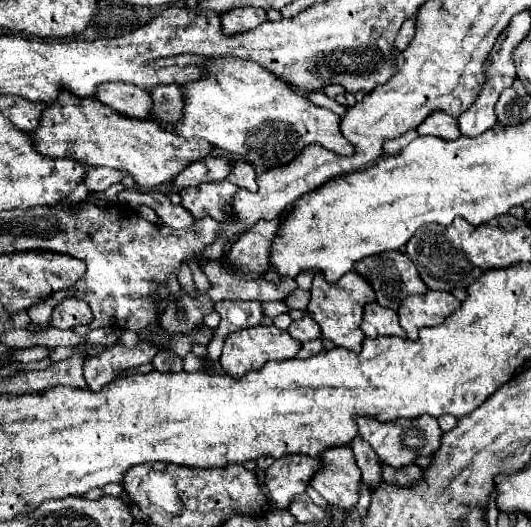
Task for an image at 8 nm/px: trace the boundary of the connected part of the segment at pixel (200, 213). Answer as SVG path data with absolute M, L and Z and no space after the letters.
M228 181L222 183L200 183L196 187L186 187L180 191L182 207L194 215L194 219L212 217L216 221L230 219L230 199L238 187Z

